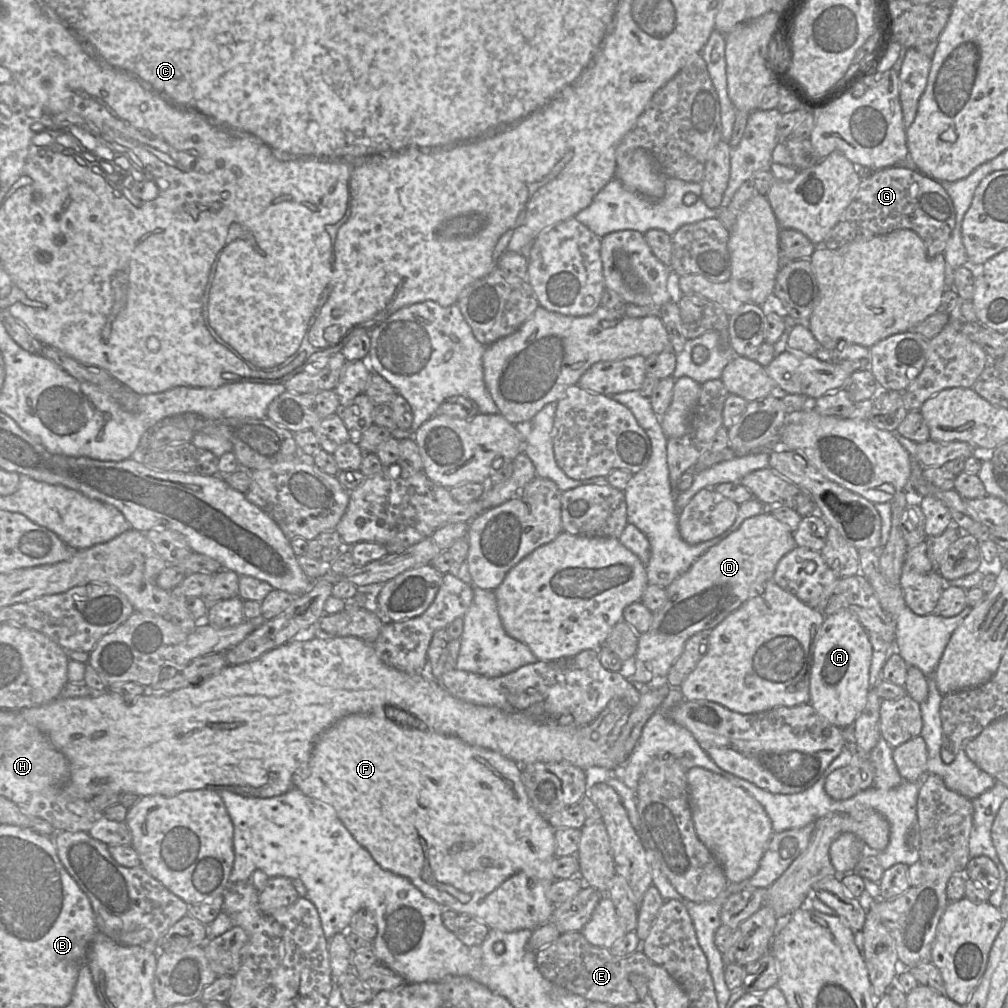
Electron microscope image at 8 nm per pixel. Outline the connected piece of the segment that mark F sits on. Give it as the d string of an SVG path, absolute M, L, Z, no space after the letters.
M355 713L341 718L320 735L309 760L294 772L292 782L293 787L304 794L331 805L354 839L371 854L382 869L405 877L443 909L472 915L490 929L512 932L520 929L534 930L549 922L555 908L547 898L547 890L555 881L552 872L552 864L556 857L555 829L532 806L521 773L521 766L513 760L492 750L469 745L455 736L407 728L384 716Z

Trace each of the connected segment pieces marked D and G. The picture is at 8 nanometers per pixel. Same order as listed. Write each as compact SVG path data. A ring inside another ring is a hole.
M770 507L766 512L744 520L736 531L708 549L685 573L665 588L665 604L652 612L650 628L639 634L636 654L632 661L625 663L624 674L627 679L637 687L645 686L655 677L665 677L681 655L686 641L700 631L711 631L745 601L762 594L766 583L773 580L780 559L796 546L792 530L770 513Z
M896 165L862 175L853 200L846 208L838 223L828 233L822 246L834 250L851 242L868 240L878 235L905 228L916 232L925 243L927 254L935 256L943 254L955 224L955 208L942 183L922 174L917 169Z

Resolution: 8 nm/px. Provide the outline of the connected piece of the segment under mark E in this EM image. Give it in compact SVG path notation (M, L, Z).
M581 931L562 934L539 949L536 952L536 965L540 973L555 985L564 987L588 1001L598 1001L614 1007L639 1002L629 977L635 973L647 978L647 972L652 968L652 962L641 949L626 957L616 957L609 949L589 943Z

